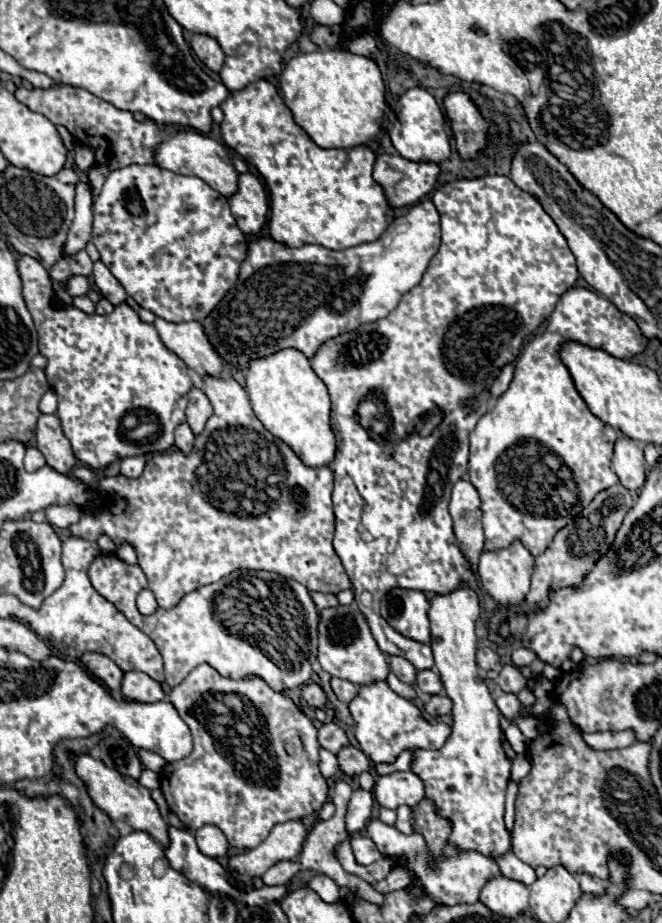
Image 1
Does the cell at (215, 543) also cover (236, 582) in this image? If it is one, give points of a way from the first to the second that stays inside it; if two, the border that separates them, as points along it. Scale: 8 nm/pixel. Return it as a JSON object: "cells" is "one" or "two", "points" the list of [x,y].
{"cells":"two","points":[[196,590],[206,584],[217,582],[220,578],[229,576],[232,572],[239,569],[263,570],[275,573]]}

